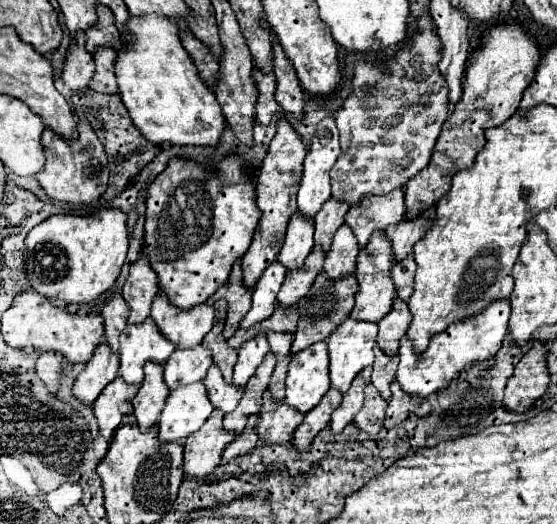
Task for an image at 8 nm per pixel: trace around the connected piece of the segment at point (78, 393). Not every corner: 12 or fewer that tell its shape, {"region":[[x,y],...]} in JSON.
{"region":[[104,342],[72,392],[92,404],[118,376],[118,354]]}

